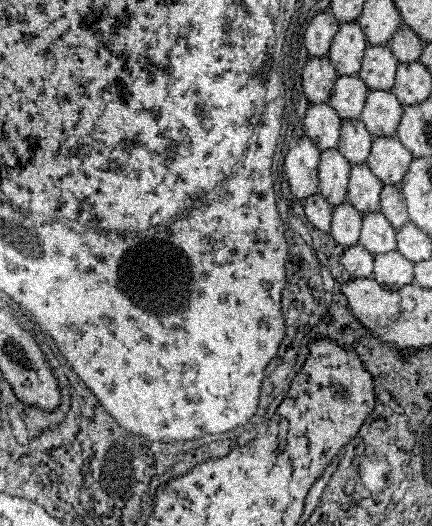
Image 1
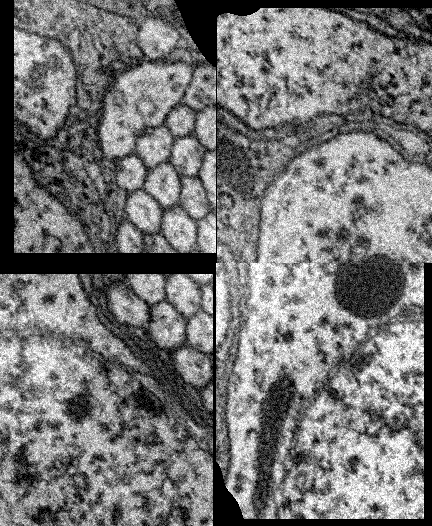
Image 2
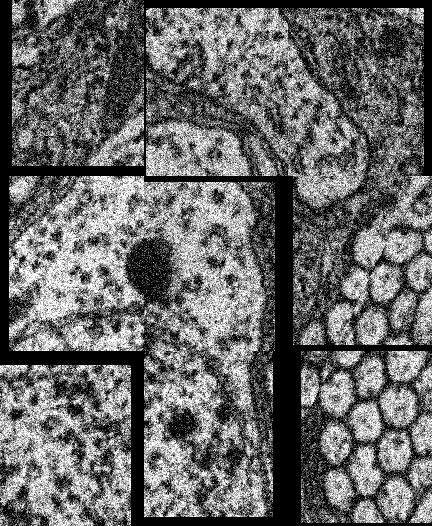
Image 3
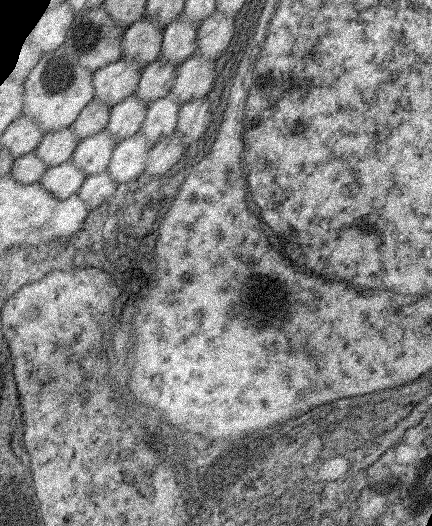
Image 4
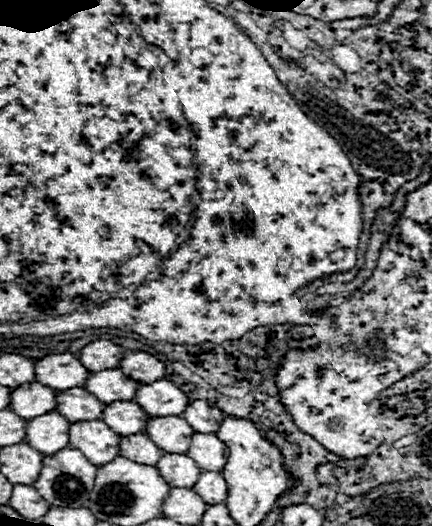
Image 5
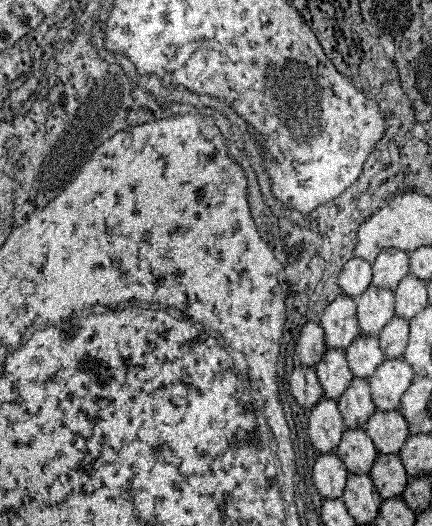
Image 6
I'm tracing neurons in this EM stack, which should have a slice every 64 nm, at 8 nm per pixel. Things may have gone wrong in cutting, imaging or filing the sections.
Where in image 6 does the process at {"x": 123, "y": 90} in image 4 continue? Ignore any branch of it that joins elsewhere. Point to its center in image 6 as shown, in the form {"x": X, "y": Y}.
{"x": 387, "y": 385}

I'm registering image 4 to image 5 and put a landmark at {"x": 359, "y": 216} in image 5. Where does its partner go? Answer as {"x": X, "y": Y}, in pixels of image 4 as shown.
{"x": 184, "y": 418}

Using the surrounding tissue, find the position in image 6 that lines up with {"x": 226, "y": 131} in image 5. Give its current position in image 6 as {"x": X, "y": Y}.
{"x": 98, "y": 254}

